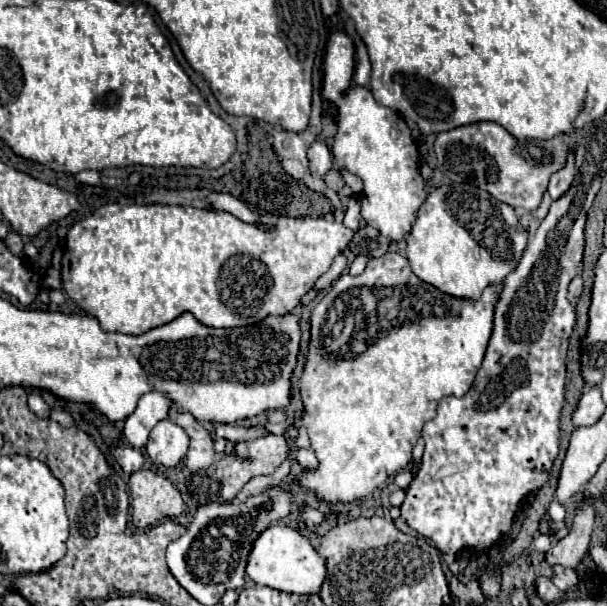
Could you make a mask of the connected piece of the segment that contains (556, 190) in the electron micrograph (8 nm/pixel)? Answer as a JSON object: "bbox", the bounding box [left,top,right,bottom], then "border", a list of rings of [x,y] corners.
{"bbox":[547,154,575,202],"border":[[[569,154],[569,162],[567,162],[567,166],[565,166],[563,170],[559,170],[557,174],[551,176],[551,182],[549,182],[547,192],[549,192],[549,196],[551,196],[553,202],[559,200],[559,198],[571,188],[573,178],[575,178],[575,156]]]}

